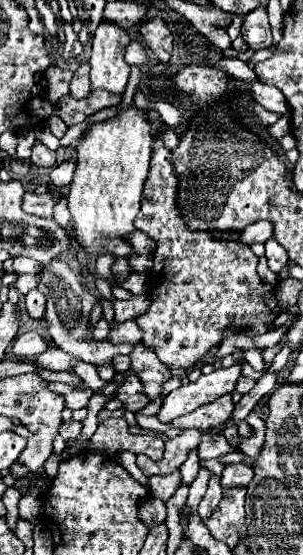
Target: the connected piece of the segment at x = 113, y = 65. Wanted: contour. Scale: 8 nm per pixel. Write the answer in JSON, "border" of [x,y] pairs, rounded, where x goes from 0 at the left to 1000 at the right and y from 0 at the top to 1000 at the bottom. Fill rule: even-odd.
{"border":[[[333,38],[307,67],[300,95],[300,160],[353,160],[366,168],[406,168],[426,142],[426,117],[406,110],[413,85],[432,67],[413,52]]]}

